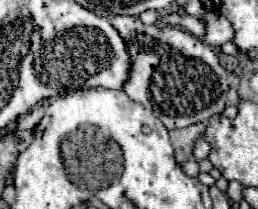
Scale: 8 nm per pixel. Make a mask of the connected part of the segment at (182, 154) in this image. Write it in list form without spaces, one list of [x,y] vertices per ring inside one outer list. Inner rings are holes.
[[[197,123],[197,125],[189,125],[185,129],[169,131],[171,143],[175,147],[175,161],[179,165],[183,165],[191,157],[191,153],[193,153],[193,139],[199,139],[199,135],[203,133],[203,129],[205,129],[205,125]]]

